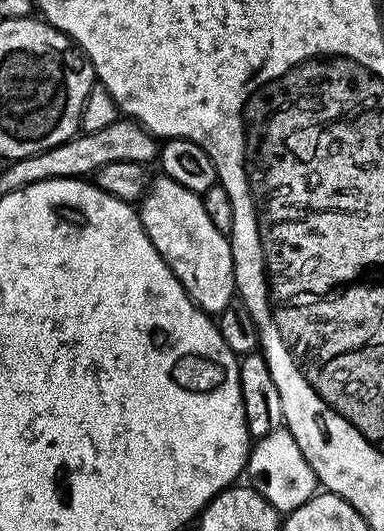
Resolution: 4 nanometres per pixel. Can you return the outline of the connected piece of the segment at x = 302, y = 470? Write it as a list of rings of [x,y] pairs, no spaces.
[[[282,426],[271,434],[260,437],[249,449],[247,465],[248,483],[278,513],[288,514],[295,511],[303,502],[307,502],[318,491],[319,481],[307,458],[303,458],[303,450],[299,450],[299,442],[290,434],[289,429]]]

